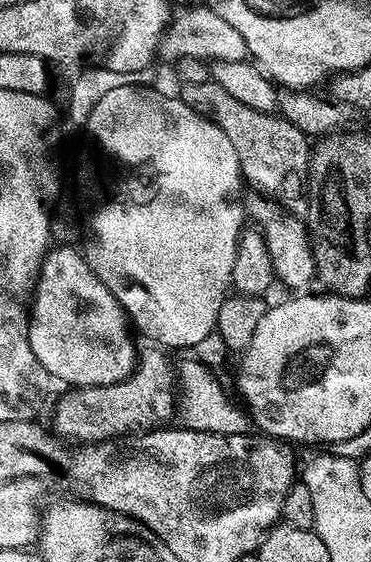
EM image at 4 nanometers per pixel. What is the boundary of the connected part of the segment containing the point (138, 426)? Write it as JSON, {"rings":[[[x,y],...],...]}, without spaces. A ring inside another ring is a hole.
{"rings":[[[159,348],[140,349],[134,374],[117,384],[108,386],[81,386],[68,389],[55,406],[53,430],[64,440],[76,438],[79,444],[103,444],[122,434],[135,434],[163,428],[175,414],[177,370],[171,367],[168,355]]]}

